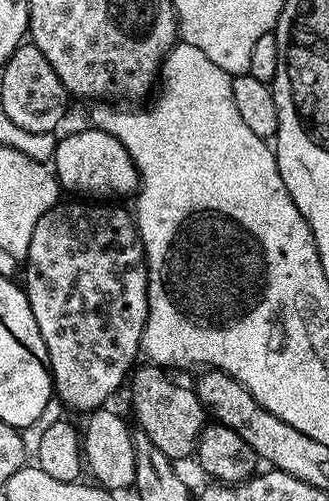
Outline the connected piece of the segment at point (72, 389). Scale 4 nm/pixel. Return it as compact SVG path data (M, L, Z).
M77 200L81 202L65 202L56 204L43 215L31 233L29 254L23 259L23 272L25 268L25 282L23 289L27 300L31 304L31 312L35 312L35 320L39 324L39 332L43 332L43 340L49 349L49 369L53 376L53 388L56 397L60 398L71 411L85 410L92 412L104 407L105 402L121 385L126 385L127 375L134 369L141 350L141 333L147 320L149 311L149 271L145 268L145 249L141 247L141 235L137 233L135 218L121 206L113 204L98 204L93 200Z

